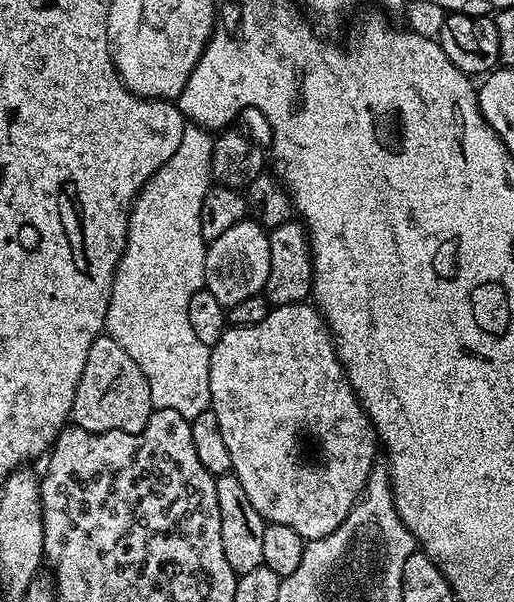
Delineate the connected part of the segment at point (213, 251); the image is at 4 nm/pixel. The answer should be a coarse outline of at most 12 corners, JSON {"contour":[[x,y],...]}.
{"contour":[[248,218],[208,241],[205,287],[226,309],[264,293],[269,232]]}

